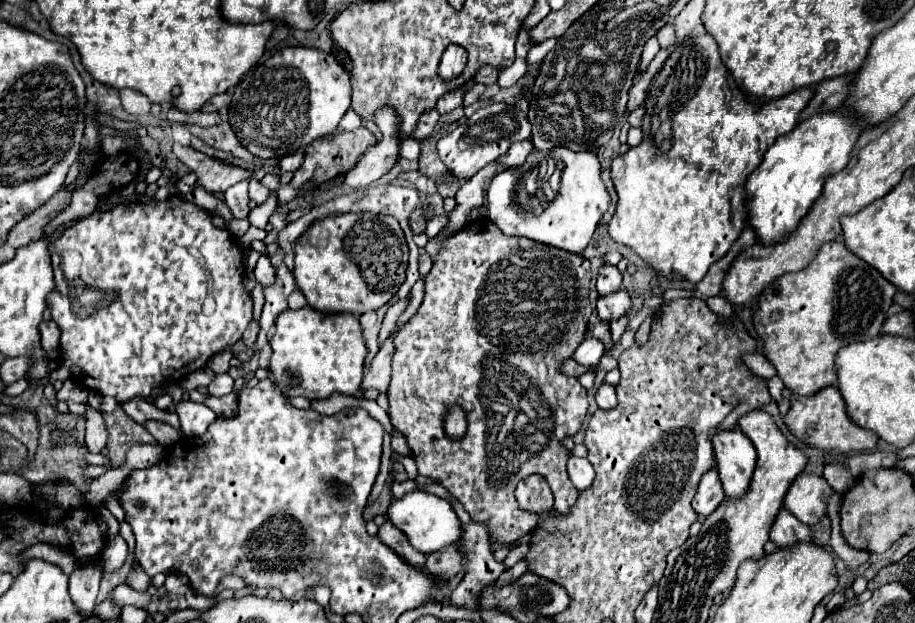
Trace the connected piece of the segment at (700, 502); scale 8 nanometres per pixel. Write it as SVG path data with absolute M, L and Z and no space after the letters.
M712 468L710 472L706 472L702 476L702 482L698 486L698 492L692 500L692 508L696 510L696 514L702 514L702 516L710 516L718 504L724 500L724 488L722 488L722 482L718 478L718 472L716 468Z

